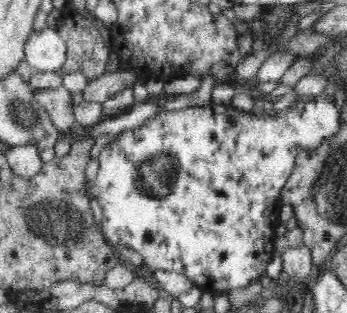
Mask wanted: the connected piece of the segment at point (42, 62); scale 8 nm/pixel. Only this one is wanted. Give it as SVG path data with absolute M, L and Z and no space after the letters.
M58 30L33 31L25 43L25 60L33 71L62 71L67 58L67 43Z

